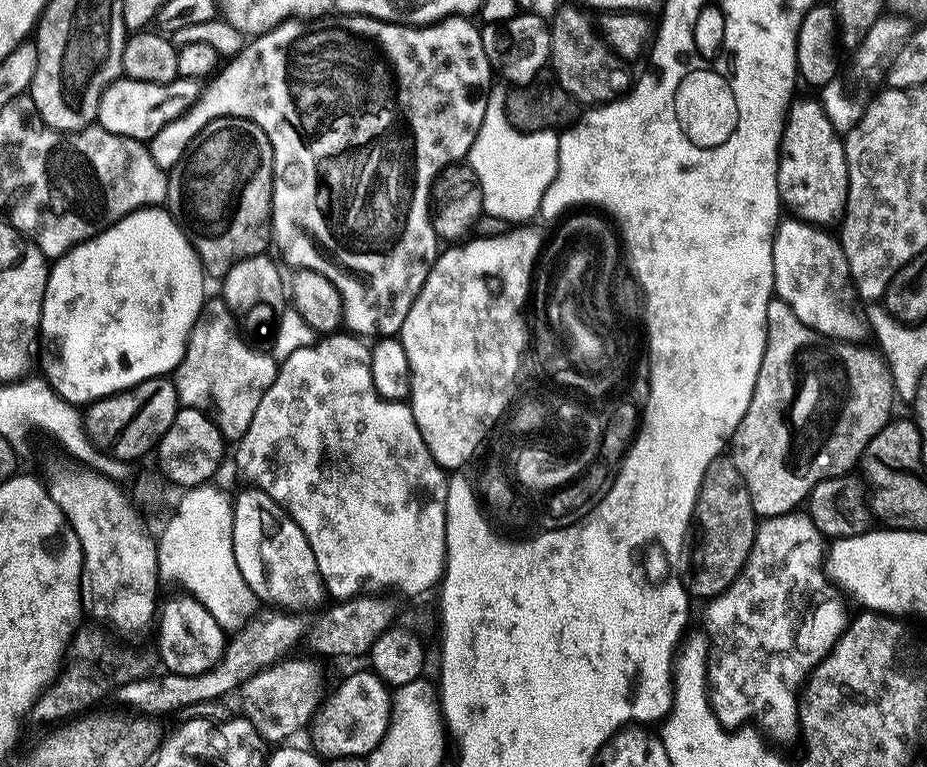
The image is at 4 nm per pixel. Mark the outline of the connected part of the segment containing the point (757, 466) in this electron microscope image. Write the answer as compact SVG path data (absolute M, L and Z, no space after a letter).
M773 298L770 306L766 306L766 322L768 323L766 350L762 354L758 382L754 382L754 394L750 398L750 406L746 406L746 414L730 441L730 459L734 462L734 466L738 466L738 474L742 474L742 478L750 490L750 498L756 515L760 518L781 516L787 512L797 511L807 501L809 494L812 493L812 488L818 486L818 482L851 473L851 468L855 464L857 467L861 463L866 446L870 446L870 442L878 434L878 430L882 430L888 425L888 421L893 419L892 404L897 403L896 390L892 385L892 374L888 362L875 347L867 348L867 343L864 342L838 340L810 330L810 326L798 322L794 310L790 306L786 306L786 302L782 302L779 298Z

